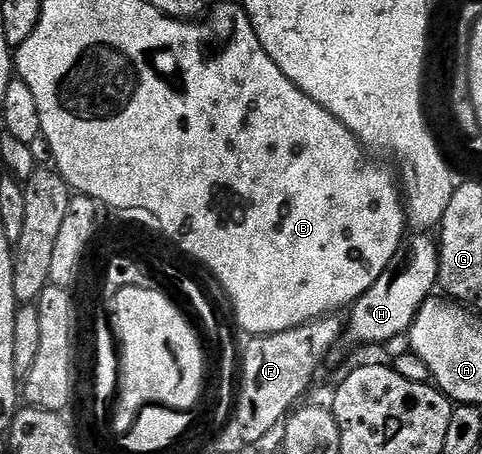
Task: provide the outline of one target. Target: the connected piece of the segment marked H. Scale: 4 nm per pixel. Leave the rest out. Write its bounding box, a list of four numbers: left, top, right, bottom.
[345,233,439,343]

